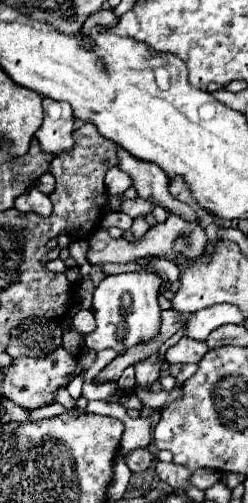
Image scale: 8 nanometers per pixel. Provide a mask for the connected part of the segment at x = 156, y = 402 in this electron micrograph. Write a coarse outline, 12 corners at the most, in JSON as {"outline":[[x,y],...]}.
{"outline":[[144,387],[134,389],[144,407],[164,407],[180,395],[180,391],[152,393]]}

